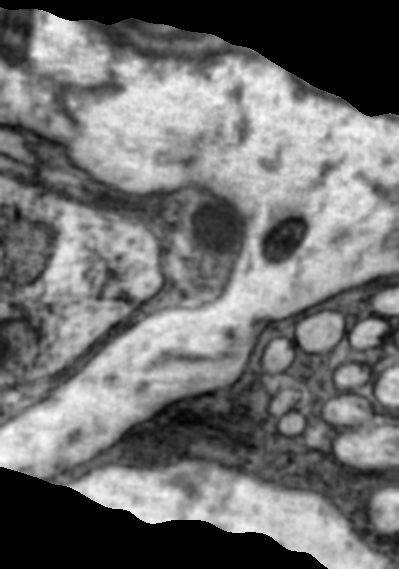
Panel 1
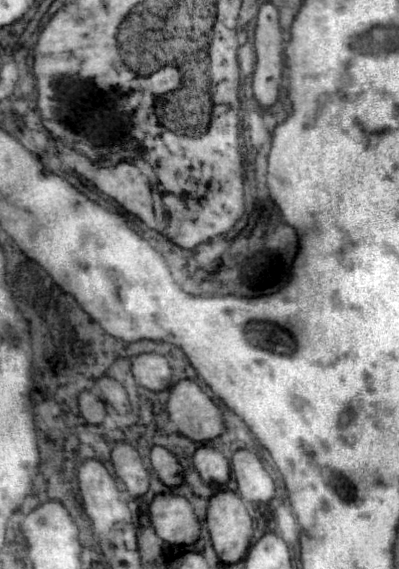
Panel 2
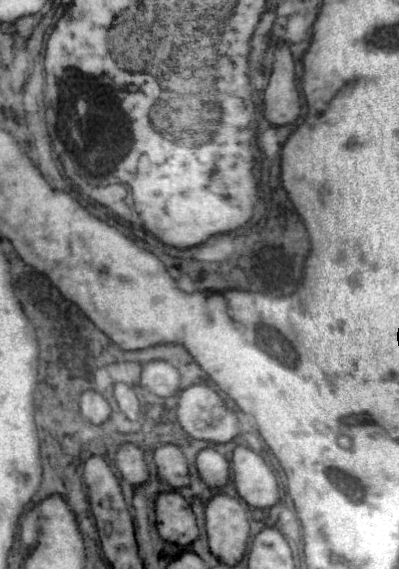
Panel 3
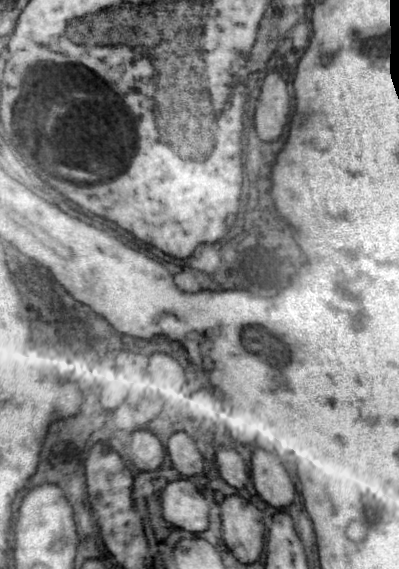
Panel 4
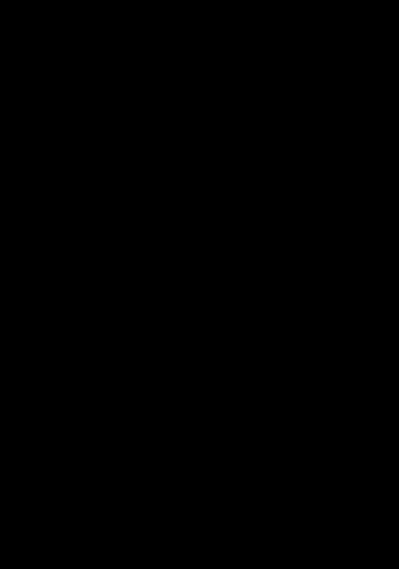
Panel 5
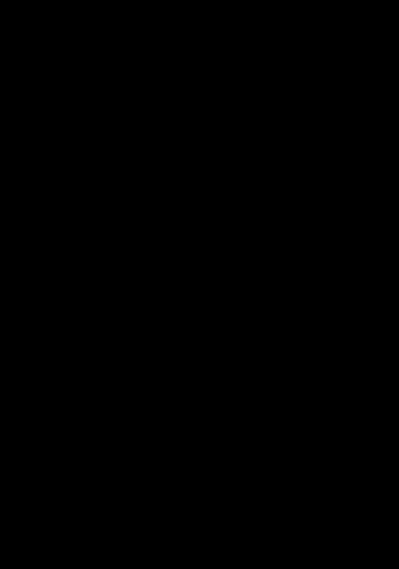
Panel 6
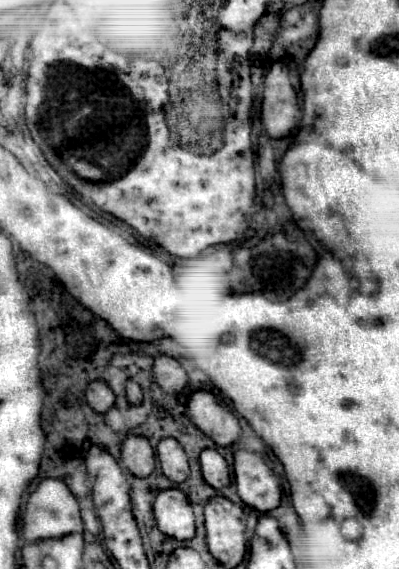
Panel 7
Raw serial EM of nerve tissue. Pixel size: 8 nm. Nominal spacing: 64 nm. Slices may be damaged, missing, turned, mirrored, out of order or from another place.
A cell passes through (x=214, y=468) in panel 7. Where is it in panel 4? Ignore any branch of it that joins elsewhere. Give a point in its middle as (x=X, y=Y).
(x=233, y=470)

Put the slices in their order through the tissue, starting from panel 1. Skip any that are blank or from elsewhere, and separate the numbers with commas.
1, 2, 3, 7, 4

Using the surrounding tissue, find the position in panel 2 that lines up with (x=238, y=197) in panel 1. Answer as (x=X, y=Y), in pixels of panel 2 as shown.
(x=297, y=281)

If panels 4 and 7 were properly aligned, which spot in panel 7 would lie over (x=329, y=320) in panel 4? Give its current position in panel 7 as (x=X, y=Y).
(x=342, y=320)

